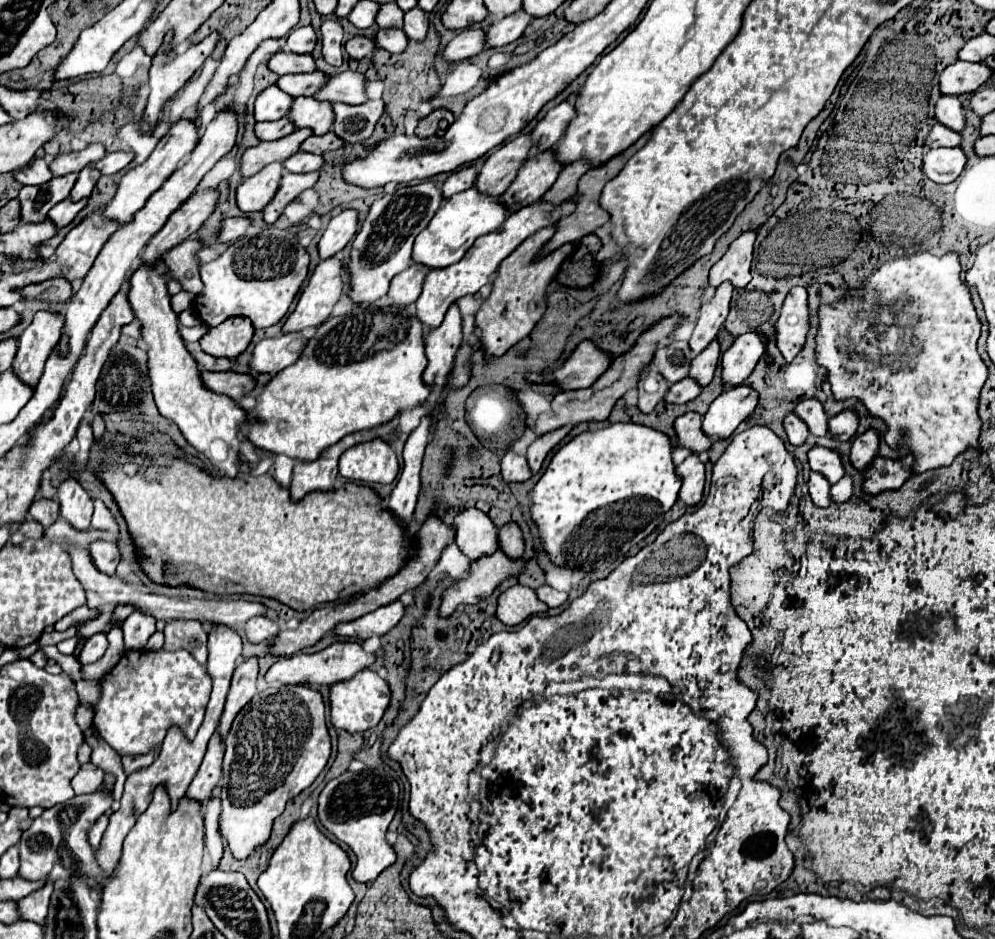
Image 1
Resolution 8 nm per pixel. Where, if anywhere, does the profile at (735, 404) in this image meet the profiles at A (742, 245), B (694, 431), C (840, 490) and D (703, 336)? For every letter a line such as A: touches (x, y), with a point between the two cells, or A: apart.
A: apart
B: touches (704, 430)
C: apart
D: apart

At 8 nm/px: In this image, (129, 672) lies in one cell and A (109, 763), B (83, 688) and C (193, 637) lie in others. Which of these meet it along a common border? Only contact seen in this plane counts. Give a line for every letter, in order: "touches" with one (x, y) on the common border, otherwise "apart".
A: touches (107, 742)
B: touches (99, 695)
C: touches (188, 651)

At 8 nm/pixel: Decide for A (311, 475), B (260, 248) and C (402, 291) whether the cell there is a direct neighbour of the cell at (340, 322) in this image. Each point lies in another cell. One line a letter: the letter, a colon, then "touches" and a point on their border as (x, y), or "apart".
A: touches (347, 435)
B: apart
C: touches (396, 304)

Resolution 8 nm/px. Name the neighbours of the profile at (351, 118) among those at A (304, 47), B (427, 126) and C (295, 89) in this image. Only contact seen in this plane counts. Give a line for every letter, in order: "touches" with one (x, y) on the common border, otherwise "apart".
A: apart
B: apart
C: apart

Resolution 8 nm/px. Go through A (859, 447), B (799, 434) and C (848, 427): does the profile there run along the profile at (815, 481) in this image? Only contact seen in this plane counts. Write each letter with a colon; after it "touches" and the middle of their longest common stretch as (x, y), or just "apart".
A: apart
B: apart
C: apart

